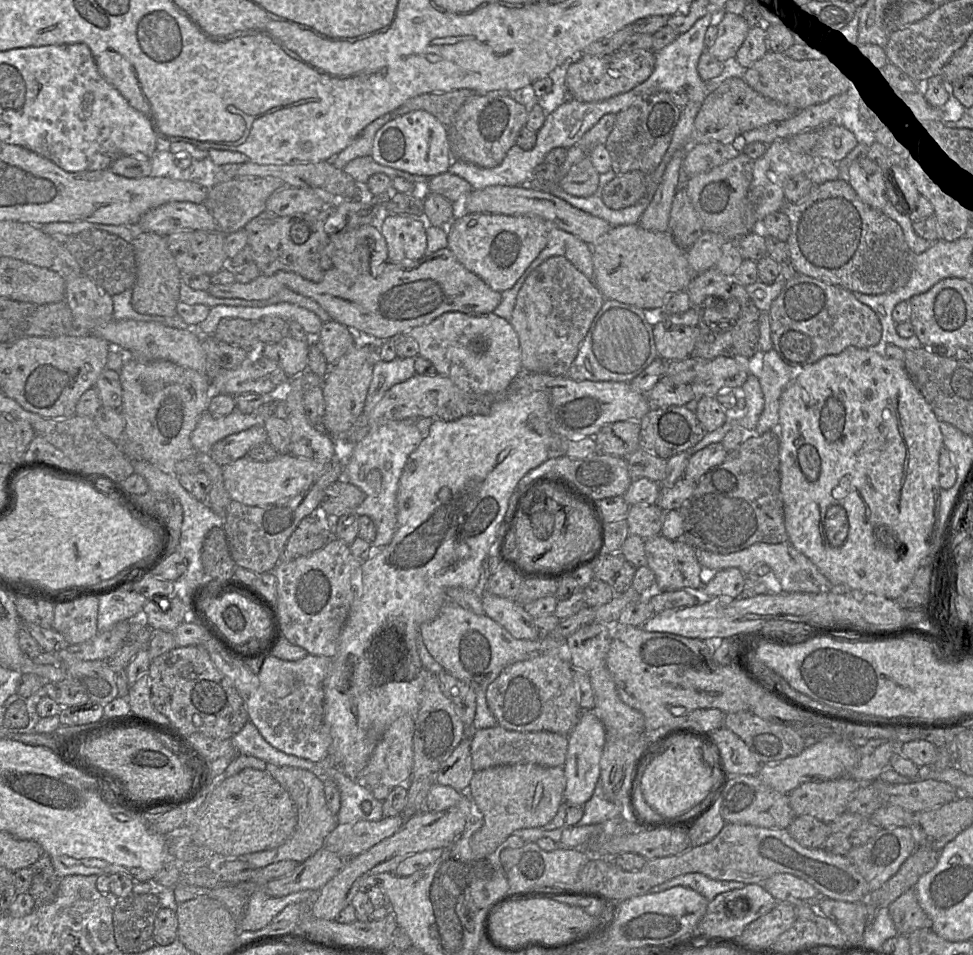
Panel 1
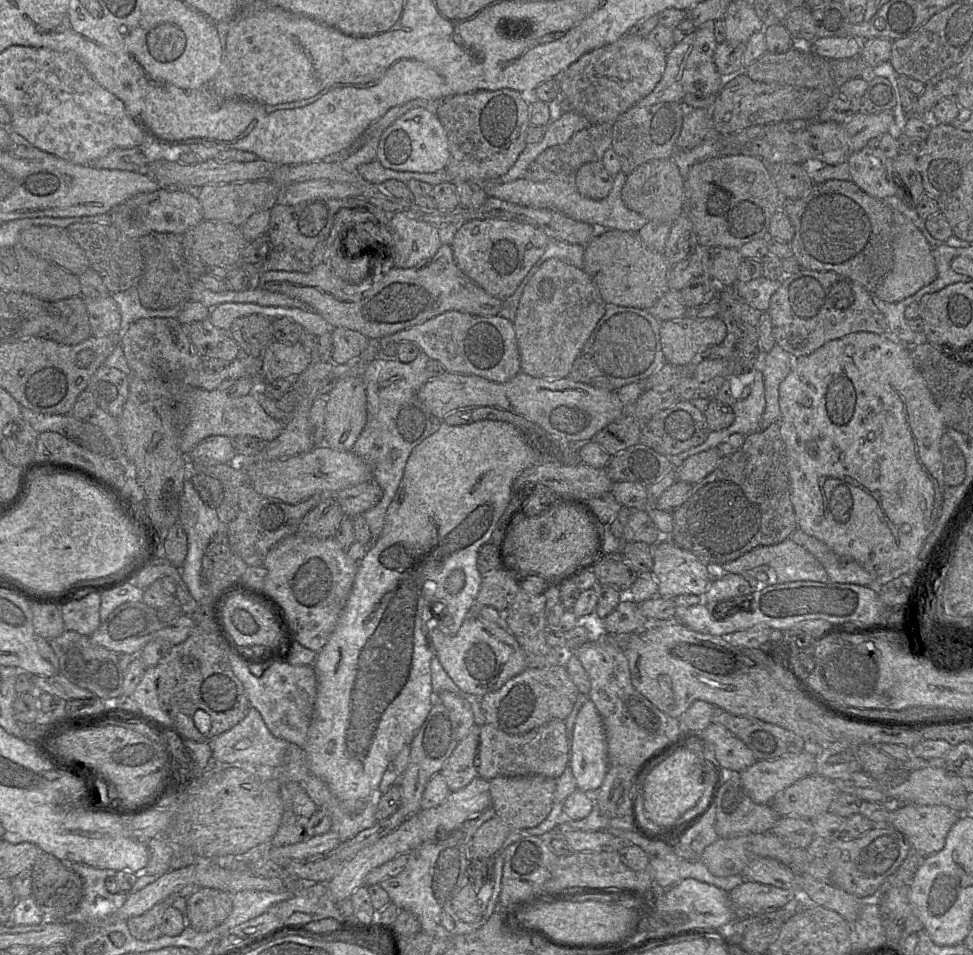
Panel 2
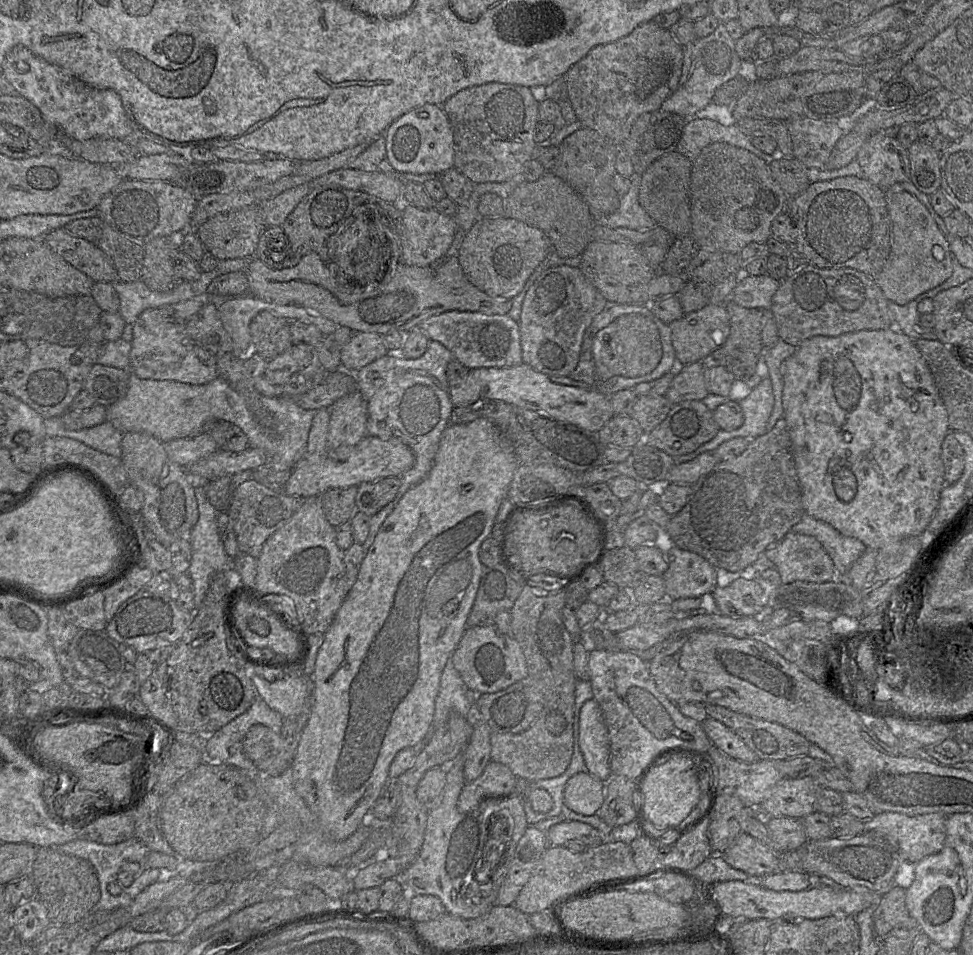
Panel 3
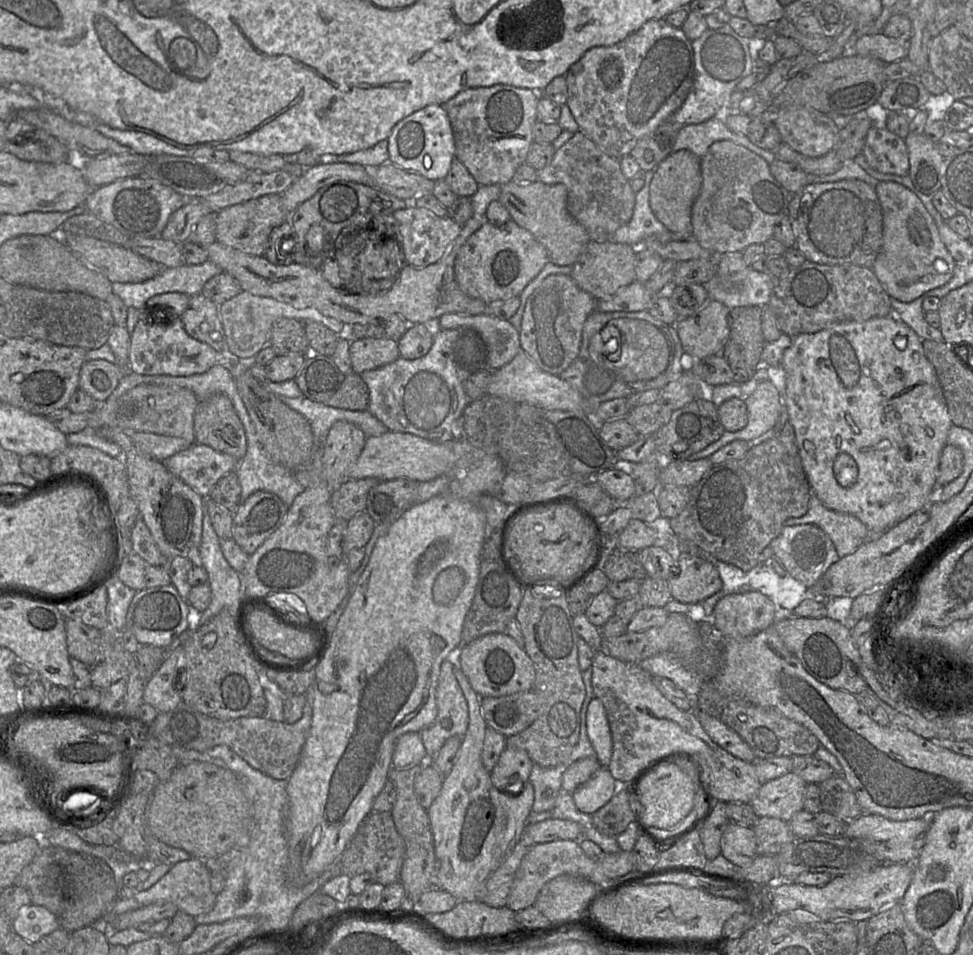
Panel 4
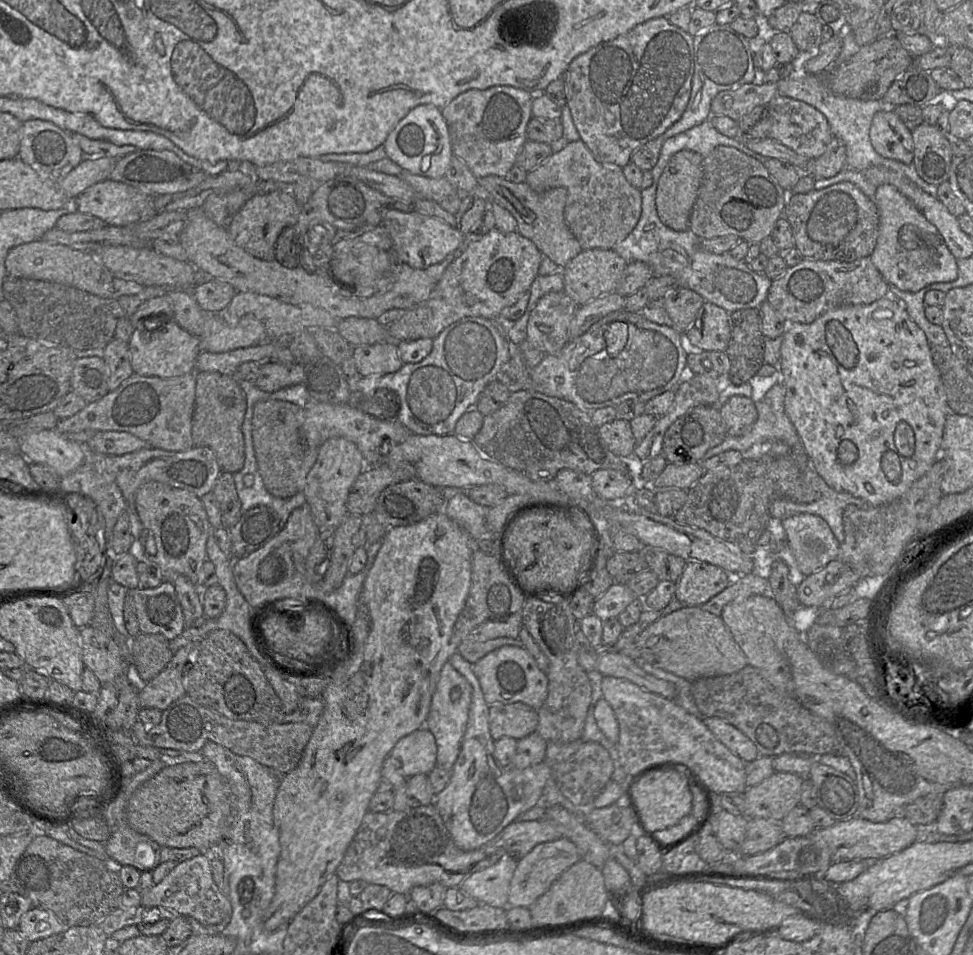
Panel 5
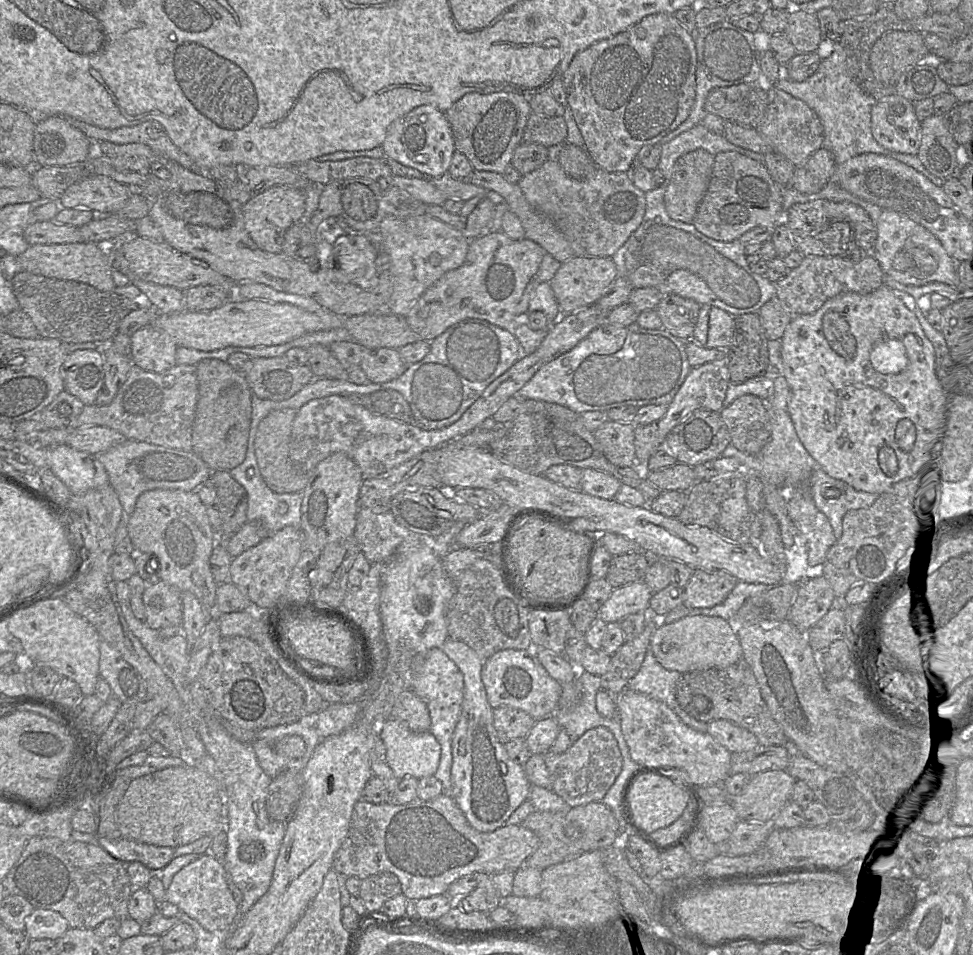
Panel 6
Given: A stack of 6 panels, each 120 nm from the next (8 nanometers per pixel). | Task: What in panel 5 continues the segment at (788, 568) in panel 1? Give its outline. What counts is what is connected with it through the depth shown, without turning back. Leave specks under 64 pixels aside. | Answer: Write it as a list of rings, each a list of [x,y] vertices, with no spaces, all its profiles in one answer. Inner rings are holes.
[[[802,513],[782,520],[787,543],[804,576],[824,568],[838,557],[839,542],[821,517]]]

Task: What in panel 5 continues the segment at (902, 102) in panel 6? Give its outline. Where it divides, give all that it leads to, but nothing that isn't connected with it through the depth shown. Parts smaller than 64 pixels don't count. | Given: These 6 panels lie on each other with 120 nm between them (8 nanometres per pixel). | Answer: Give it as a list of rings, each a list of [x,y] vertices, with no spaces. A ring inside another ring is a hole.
[[[885,107],[875,113],[871,122],[869,137],[873,148],[882,157],[897,160],[904,164],[912,163],[912,133],[893,108]]]

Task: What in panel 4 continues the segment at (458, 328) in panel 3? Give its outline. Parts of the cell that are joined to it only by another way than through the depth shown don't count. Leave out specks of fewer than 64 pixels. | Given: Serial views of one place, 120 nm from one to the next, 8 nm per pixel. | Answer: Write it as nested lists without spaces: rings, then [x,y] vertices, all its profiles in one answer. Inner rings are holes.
[[[445,314],[437,319],[441,330],[468,327],[476,330],[487,349],[487,364],[496,371],[520,351],[519,333],[508,320],[486,315]]]

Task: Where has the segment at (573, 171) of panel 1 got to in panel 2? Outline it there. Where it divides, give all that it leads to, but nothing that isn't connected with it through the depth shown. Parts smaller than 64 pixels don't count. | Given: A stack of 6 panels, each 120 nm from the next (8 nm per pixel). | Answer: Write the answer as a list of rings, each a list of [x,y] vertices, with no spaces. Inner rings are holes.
[[[601,161],[588,162],[575,171],[575,184],[578,192],[589,199],[603,199],[611,191],[614,176]]]

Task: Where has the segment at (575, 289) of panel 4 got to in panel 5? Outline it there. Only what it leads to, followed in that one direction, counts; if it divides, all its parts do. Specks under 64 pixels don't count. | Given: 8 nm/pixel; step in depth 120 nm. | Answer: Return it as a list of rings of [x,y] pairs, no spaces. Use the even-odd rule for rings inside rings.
[[[564,292],[542,296],[529,315],[526,341],[545,355],[556,355],[568,343],[568,329],[578,305]]]

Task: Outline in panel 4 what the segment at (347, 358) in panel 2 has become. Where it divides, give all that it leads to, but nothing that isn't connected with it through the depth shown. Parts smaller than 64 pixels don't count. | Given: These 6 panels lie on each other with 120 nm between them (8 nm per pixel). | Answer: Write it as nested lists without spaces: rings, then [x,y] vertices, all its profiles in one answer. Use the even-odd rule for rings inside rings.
[[[385,337],[352,339],[349,355],[352,370],[358,375],[383,367],[400,357],[398,341]]]

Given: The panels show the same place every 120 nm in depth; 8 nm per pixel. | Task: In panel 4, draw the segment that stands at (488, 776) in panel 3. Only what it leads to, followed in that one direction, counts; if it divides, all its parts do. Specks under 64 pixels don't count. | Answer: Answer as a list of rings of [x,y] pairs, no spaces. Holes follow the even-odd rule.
[[[506,747],[490,771],[492,784],[502,792],[519,794],[529,779],[533,765],[526,751]],[[511,783],[513,789],[508,789]]]

